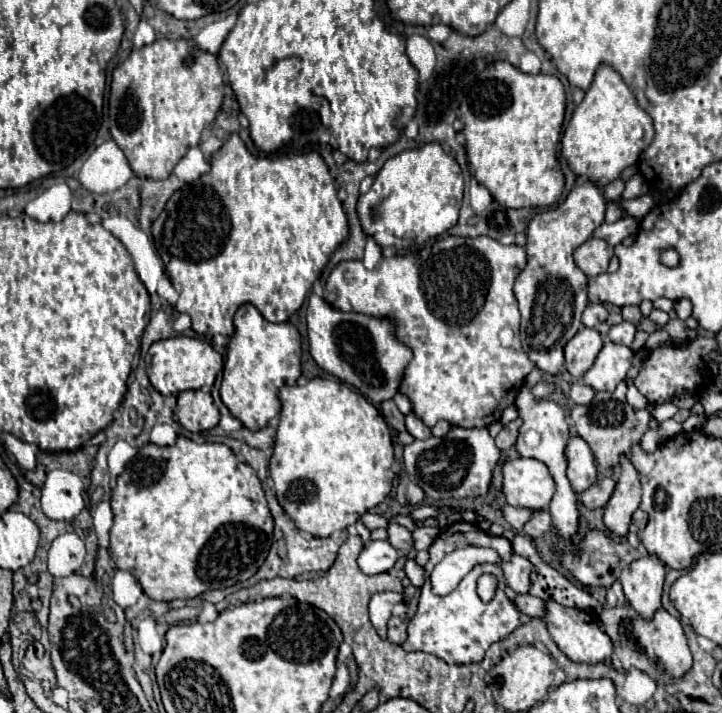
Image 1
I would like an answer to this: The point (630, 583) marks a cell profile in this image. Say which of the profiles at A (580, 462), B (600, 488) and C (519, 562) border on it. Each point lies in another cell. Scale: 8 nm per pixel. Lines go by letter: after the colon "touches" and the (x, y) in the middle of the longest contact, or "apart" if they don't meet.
A: apart
B: apart
C: apart

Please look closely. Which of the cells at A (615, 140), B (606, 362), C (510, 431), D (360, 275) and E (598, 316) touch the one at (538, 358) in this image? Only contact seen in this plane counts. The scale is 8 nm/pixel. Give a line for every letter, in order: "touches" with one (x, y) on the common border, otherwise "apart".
A: touches (592, 180)
B: apart
C: apart
D: touches (519, 310)
E: touches (581, 315)

